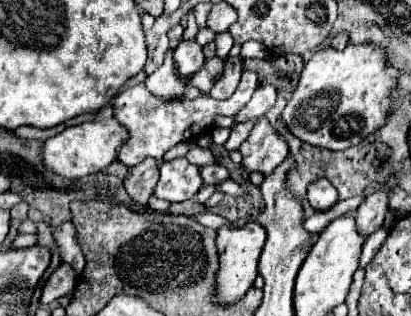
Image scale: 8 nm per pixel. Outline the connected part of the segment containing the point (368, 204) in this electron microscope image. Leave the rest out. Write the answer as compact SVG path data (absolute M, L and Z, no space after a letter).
M376 191L374 195L368 195L356 209L358 233L366 239L374 231L378 231L378 227L382 227L382 223L384 223L386 211L388 211L388 195L386 193Z

